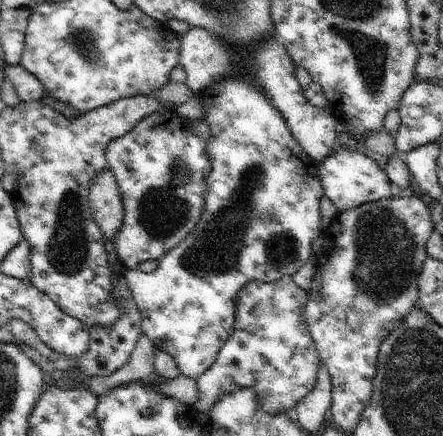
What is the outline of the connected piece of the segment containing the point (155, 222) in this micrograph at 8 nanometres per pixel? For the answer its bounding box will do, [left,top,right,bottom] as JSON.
[106,109,213,271]

